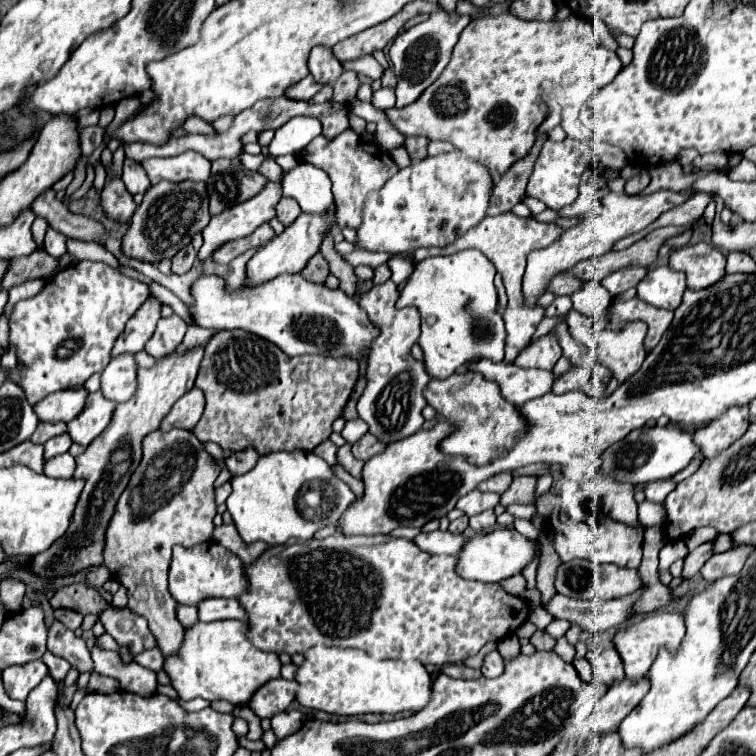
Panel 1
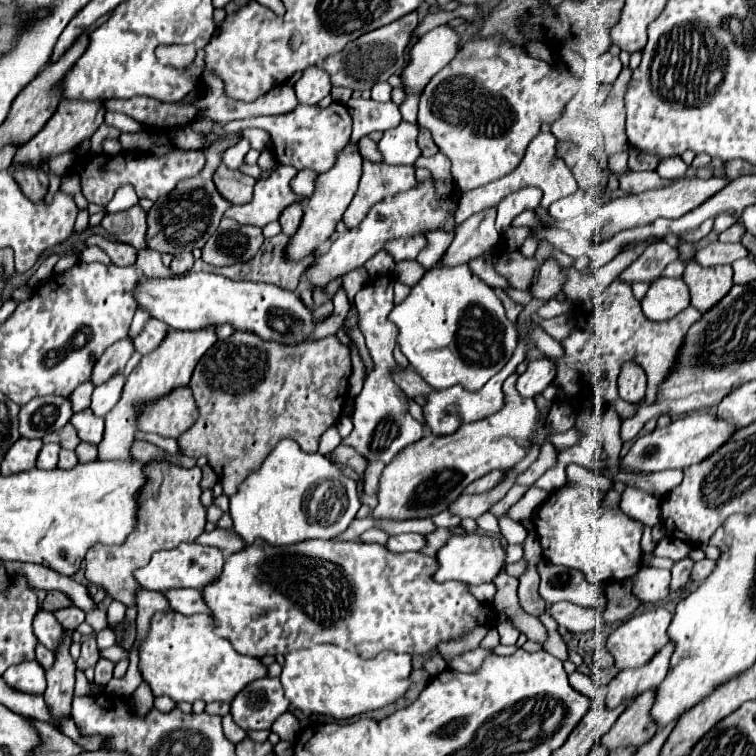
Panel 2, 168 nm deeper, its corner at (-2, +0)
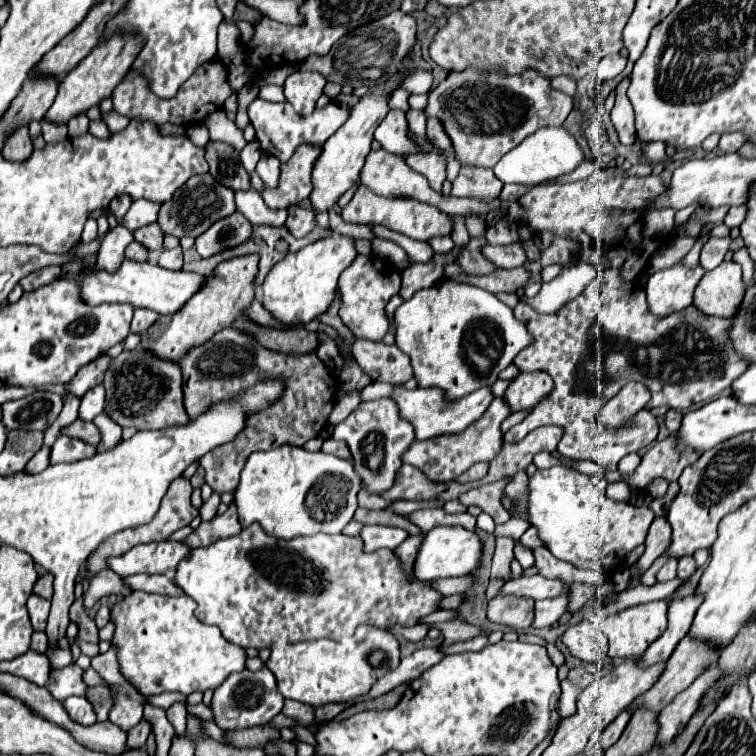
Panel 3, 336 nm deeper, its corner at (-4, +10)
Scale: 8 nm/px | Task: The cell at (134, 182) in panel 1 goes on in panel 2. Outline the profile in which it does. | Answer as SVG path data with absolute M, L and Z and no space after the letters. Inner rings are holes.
M120 186L114 194L114 198L108 202L106 210L108 212L118 212L118 210L128 210L136 204L138 204L138 196L136 196L134 188L132 186Z

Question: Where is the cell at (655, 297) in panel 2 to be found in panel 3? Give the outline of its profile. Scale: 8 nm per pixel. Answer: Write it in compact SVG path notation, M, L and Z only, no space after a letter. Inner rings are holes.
M672 266L658 270L648 278L646 296L648 308L654 316L668 316L672 312L684 310L692 304L692 292L704 276L704 268L682 268Z

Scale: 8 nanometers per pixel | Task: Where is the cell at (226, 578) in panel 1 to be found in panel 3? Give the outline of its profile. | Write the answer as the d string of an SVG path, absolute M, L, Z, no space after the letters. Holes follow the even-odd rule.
M166 540L166 542L152 542L152 544L138 544L136 548L128 550L122 556L110 560L110 570L120 576L132 574L174 574L178 564L188 558L192 548L186 542Z

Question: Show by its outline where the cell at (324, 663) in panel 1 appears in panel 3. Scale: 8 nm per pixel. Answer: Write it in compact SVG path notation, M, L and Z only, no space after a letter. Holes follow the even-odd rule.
M358 626L352 638L335 641L318 638L310 642L294 644L274 644L266 666L274 672L278 680L278 692L284 698L292 698L310 706L354 702L370 692L370 688L388 672L400 664L400 644L389 630L375 626ZM380 652L382 656L372 660Z

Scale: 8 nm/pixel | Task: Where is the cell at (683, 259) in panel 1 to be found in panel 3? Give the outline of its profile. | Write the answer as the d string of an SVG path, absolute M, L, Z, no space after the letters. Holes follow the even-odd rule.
M724 260L718 268L708 270L694 290L694 306L712 316L732 318L732 312L744 296L746 284L742 282L740 264Z

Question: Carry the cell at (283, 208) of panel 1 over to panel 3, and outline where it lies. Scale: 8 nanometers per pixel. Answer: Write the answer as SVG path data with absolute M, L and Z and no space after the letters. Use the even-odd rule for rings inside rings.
M292 204L288 206L288 220L286 220L286 228L292 232L292 236L302 238L306 236L312 228L316 226L316 218L314 212L310 208Z

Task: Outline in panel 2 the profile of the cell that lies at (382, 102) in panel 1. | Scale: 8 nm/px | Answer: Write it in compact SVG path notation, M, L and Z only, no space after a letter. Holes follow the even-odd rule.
M358 98L358 100L350 100L346 106L354 120L354 132L352 132L354 142L376 130L384 132L388 128L396 128L402 122L400 110L394 102L382 104L382 102Z

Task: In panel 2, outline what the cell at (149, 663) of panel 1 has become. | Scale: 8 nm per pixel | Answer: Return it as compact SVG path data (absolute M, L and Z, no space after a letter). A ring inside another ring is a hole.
M112 646L112 648L108 648L108 650L102 650L100 652L100 656L102 658L106 658L106 660L110 660L110 662L118 662L118 660L124 660L124 658L128 658L128 654L120 648L120 646Z

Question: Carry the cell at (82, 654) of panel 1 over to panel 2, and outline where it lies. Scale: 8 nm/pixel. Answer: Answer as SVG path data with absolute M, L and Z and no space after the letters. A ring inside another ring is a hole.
M38 610L38 614L34 616L34 634L38 638L40 644L44 644L48 650L56 650L62 638L62 626L60 622L54 618L52 612L44 612Z

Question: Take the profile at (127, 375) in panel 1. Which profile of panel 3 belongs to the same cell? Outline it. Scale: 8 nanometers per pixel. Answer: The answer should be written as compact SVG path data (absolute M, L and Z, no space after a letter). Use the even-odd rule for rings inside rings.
M96 386L90 388L84 396L82 396L82 404L80 404L80 418L82 420L92 420L94 416L98 416L100 412L104 412L106 406L106 390L104 386Z

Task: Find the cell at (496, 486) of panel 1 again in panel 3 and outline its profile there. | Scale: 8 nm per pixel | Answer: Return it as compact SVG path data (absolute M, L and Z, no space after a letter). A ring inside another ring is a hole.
M478 462L474 464L468 472L464 472L464 476L458 478L458 482L472 482L472 480L480 480L488 474L488 462Z

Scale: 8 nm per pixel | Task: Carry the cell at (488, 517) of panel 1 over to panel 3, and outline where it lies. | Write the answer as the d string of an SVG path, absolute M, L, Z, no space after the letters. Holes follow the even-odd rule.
M510 518L508 522L504 524L498 524L494 534L496 536L510 536L510 538L520 538L526 530L530 528L530 524L526 520L520 520L520 518Z

